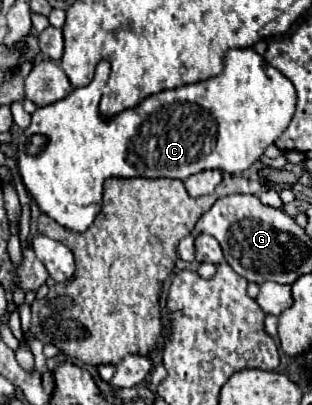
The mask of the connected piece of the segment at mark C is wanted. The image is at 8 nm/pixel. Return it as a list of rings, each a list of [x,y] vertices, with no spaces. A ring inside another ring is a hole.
[[[252,47],[230,49],[226,53],[226,65],[222,75],[150,95],[138,107],[122,111],[116,117],[104,121],[98,111],[98,103],[102,97],[102,87],[108,81],[108,73],[110,63],[100,61],[90,85],[74,89],[68,97],[56,103],[38,107],[32,113],[32,123],[24,129],[18,141],[18,173],[26,191],[36,201],[42,213],[72,231],[86,231],[94,223],[94,209],[102,209],[100,205],[104,181],[108,177],[186,179],[204,169],[218,169],[240,175],[264,155],[268,145],[272,145],[282,135],[282,131],[290,125],[296,109],[296,89],[292,81],[278,69],[268,65],[264,57],[258,55]],[[34,135],[44,137],[42,147],[34,147]]]

